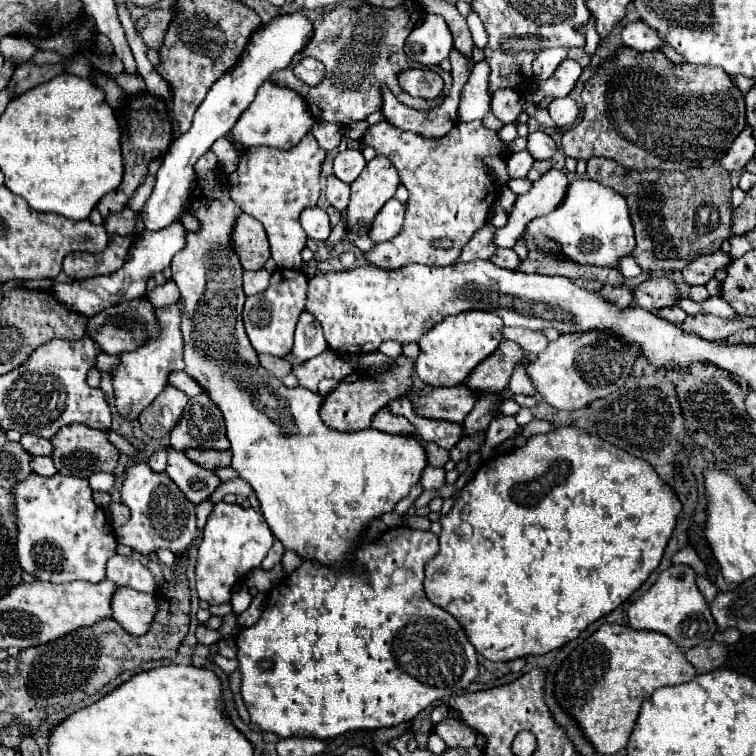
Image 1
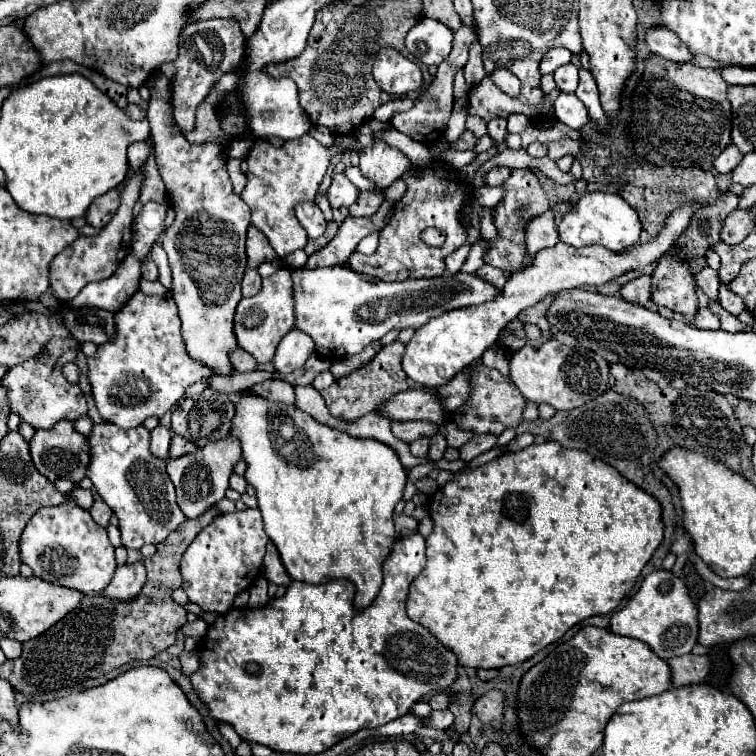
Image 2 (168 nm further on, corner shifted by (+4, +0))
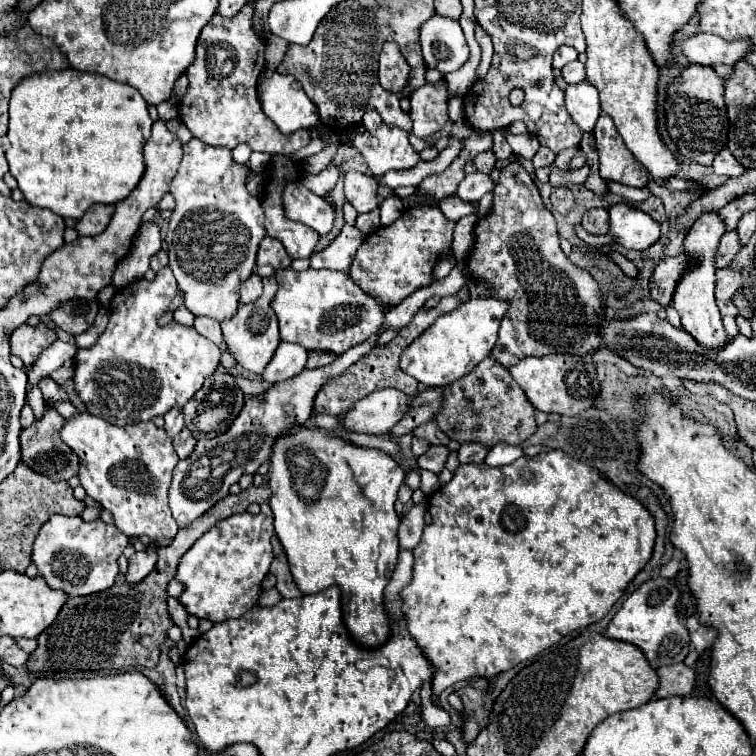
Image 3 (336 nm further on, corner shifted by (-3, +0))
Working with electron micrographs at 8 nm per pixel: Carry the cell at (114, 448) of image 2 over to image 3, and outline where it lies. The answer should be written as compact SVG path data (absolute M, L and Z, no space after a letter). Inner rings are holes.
M76 413L70 419L64 419L64 427L60 431L60 439L78 455L80 467L78 467L78 479L80 485L84 487L86 495L92 497L100 507L108 509L114 515L114 525L126 533L128 537L168 537L174 539L178 533L178 525L174 517L170 515L168 507L168 489L172 481L172 469L180 461L174 447L172 439L166 435L162 427L156 427L152 421L148 423L134 423L126 427L116 427L102 417L90 415L90 413Z

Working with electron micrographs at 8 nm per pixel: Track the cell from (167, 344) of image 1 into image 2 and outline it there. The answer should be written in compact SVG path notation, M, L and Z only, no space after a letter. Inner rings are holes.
M137 291L115 315L115 321L117 339L99 345L97 355L89 359L87 375L93 387L95 405L105 421L121 429L139 427L147 417L161 417L181 401L191 383L211 375L205 365L187 355L181 337L181 319L175 301L169 295L149 297Z

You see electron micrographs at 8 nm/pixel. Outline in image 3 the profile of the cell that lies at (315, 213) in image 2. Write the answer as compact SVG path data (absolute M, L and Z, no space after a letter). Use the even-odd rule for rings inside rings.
M290 181L284 187L282 193L282 205L284 205L284 215L292 221L304 223L318 231L320 235L330 233L332 221L334 221L334 209L332 205L306 189L300 181Z

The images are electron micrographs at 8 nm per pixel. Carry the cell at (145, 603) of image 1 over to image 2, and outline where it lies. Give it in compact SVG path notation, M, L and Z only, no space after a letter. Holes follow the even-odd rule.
M143 563L117 567L111 583L103 591L103 597L115 599L115 601L131 601L135 599L135 595L139 595L139 591L143 589L143 583L145 583Z

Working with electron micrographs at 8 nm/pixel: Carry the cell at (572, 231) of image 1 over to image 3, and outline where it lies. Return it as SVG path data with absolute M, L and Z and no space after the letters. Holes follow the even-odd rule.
M624 203L608 207L610 235L624 249L646 251L660 239L660 223L636 207Z

